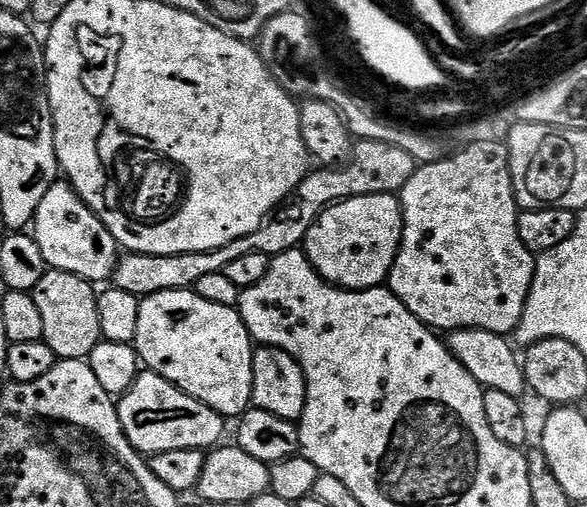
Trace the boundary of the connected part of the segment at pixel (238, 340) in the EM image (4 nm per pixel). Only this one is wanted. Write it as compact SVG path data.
M192 289L162 291L143 298L138 311L138 335L135 339L136 354L151 372L162 375L186 395L206 403L225 419L239 419L252 405L254 367L252 354L254 342L248 333L239 308L222 307L222 303L209 303Z

